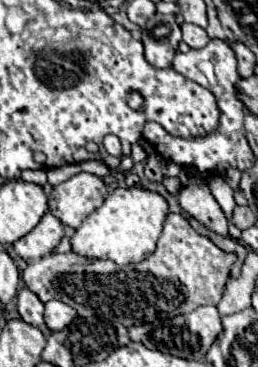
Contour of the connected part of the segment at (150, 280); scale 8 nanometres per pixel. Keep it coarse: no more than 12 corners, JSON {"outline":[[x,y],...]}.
{"outline":[[181,213],[143,263],[51,253],[43,303],[133,327],[217,305],[235,261]]}

